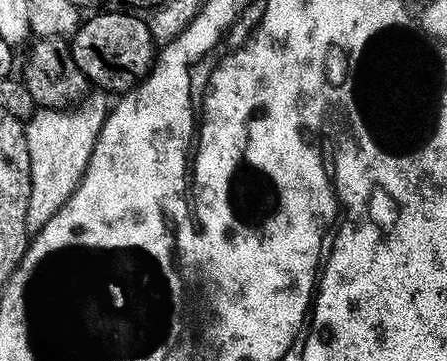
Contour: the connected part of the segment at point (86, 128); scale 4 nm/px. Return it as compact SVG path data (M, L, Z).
M95 99L83 111L41 109L37 113L26 126L32 159L32 195L26 229L33 237L47 227L49 221L66 206L83 182L107 121L109 107L106 107L103 100Z

